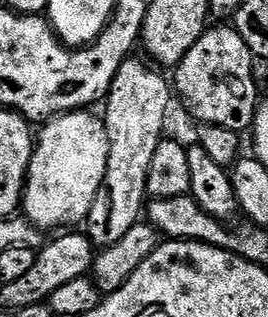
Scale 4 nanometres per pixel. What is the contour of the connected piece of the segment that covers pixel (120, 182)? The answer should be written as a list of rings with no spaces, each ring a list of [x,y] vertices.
[[[127,58],[119,66],[119,74],[115,74],[109,94],[103,100],[103,119],[109,143],[107,174],[83,224],[84,235],[98,249],[119,242],[119,238],[142,219],[147,208],[147,170],[151,170],[151,158],[155,146],[159,146],[163,138],[161,131],[169,112],[170,81],[168,84],[160,76],[162,73],[144,59],[133,59]]]

